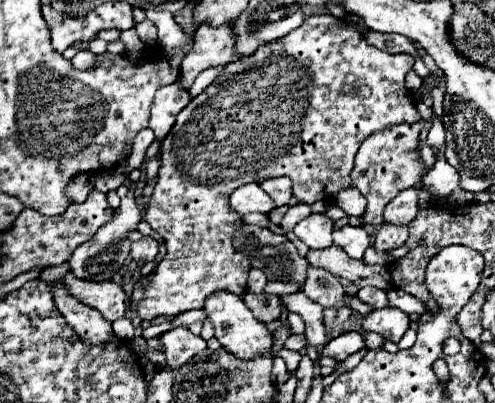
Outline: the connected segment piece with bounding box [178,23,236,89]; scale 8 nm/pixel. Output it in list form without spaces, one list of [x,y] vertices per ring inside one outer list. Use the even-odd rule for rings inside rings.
[[[202,23],[194,35],[192,51],[184,57],[180,67],[180,87],[190,89],[194,79],[210,67],[228,65],[236,59],[234,51],[234,35],[232,25],[220,25],[220,27],[208,27]]]

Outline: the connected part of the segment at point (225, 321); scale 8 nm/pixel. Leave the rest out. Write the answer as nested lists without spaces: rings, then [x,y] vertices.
[[[220,291],[220,293],[214,293],[206,299],[206,305],[204,305],[204,311],[208,313],[208,319],[214,323],[216,327],[216,339],[220,341],[220,345],[236,355],[238,359],[244,359],[244,361],[252,361],[256,359],[258,355],[266,355],[266,353],[272,353],[272,345],[274,345],[274,333],[268,331],[266,323],[254,319],[252,311],[246,307],[246,303],[238,297],[238,295],[232,295],[232,293],[226,293],[226,291]]]

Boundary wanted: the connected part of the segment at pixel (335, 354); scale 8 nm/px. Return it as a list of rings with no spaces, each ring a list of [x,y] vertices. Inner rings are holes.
[[[342,333],[338,337],[334,337],[324,349],[322,355],[324,357],[332,357],[336,361],[344,361],[346,357],[350,357],[352,353],[360,351],[364,347],[364,339],[360,333]]]

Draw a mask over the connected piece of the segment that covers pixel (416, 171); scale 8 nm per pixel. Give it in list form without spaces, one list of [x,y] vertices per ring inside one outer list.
[[[424,121],[418,123],[400,123],[396,127],[386,127],[384,131],[372,133],[364,143],[360,145],[360,151],[356,155],[356,165],[352,169],[352,185],[366,197],[368,209],[364,213],[364,223],[368,225],[382,225],[382,211],[384,207],[404,189],[412,187],[422,173],[422,159],[420,159],[420,131],[424,127]]]

